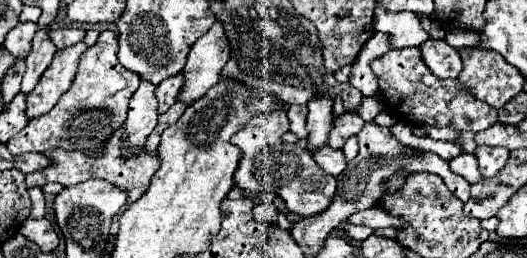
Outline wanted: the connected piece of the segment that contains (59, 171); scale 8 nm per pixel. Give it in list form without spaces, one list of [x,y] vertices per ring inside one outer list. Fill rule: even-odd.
[[[124,126],[114,130],[114,134],[110,134],[110,138],[102,144],[102,156],[98,156],[98,158],[88,156],[80,150],[64,150],[64,148],[50,150],[46,154],[50,158],[50,164],[44,170],[36,170],[36,172],[26,174],[26,184],[28,186],[44,186],[46,182],[60,182],[62,186],[74,186],[74,184],[88,180],[88,178],[102,178],[106,182],[114,182],[116,186],[122,186],[124,190],[128,190],[130,204],[136,202],[148,190],[150,178],[160,166],[160,156],[154,152],[148,152],[146,148],[142,148],[140,154],[124,156],[122,154],[122,134],[124,134]]]

